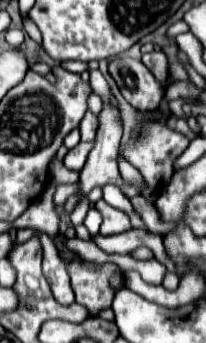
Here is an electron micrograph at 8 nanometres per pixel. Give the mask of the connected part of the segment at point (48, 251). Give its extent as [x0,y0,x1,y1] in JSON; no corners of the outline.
[17,229,75,305]

